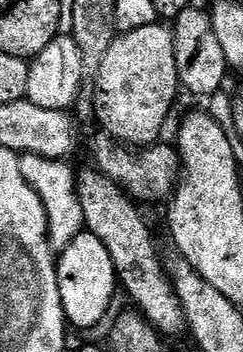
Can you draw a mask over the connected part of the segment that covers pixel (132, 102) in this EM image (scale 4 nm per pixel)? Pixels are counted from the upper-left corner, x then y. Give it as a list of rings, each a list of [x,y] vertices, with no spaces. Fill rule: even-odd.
[[[154,24],[118,33],[107,52],[91,74],[101,80],[103,90],[111,102],[101,110],[101,120],[110,139],[135,146],[148,146],[160,139],[161,128],[167,118],[169,105],[176,101],[171,95],[175,56],[169,35],[170,27]],[[133,143],[133,144],[132,144]]]

